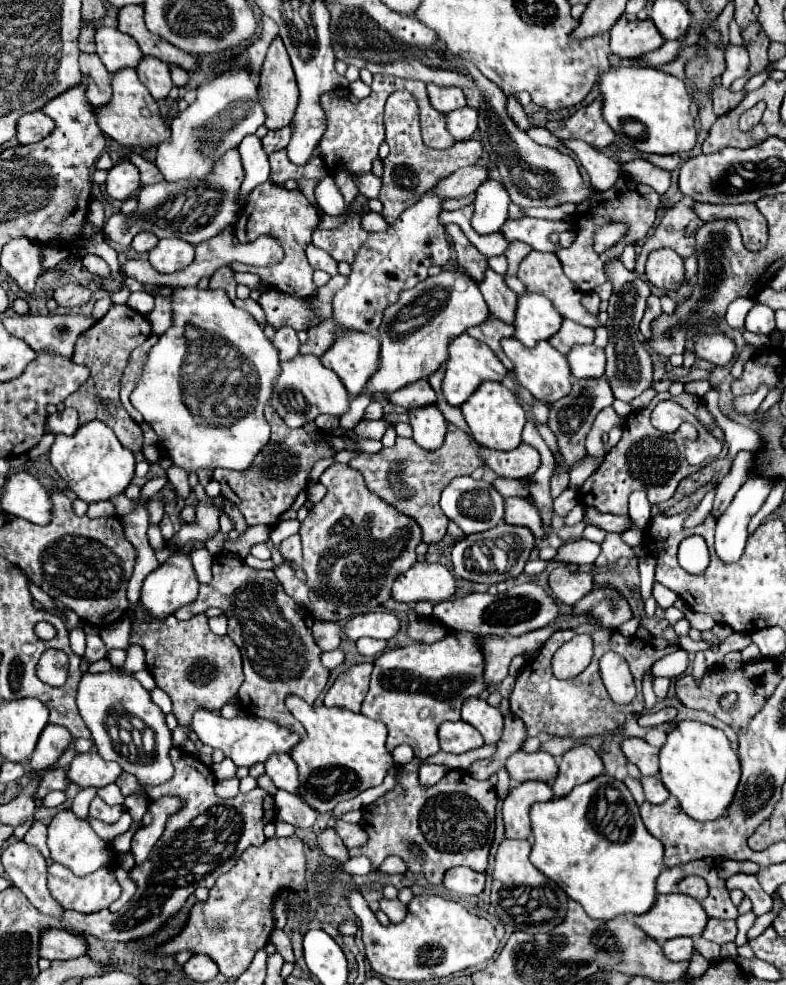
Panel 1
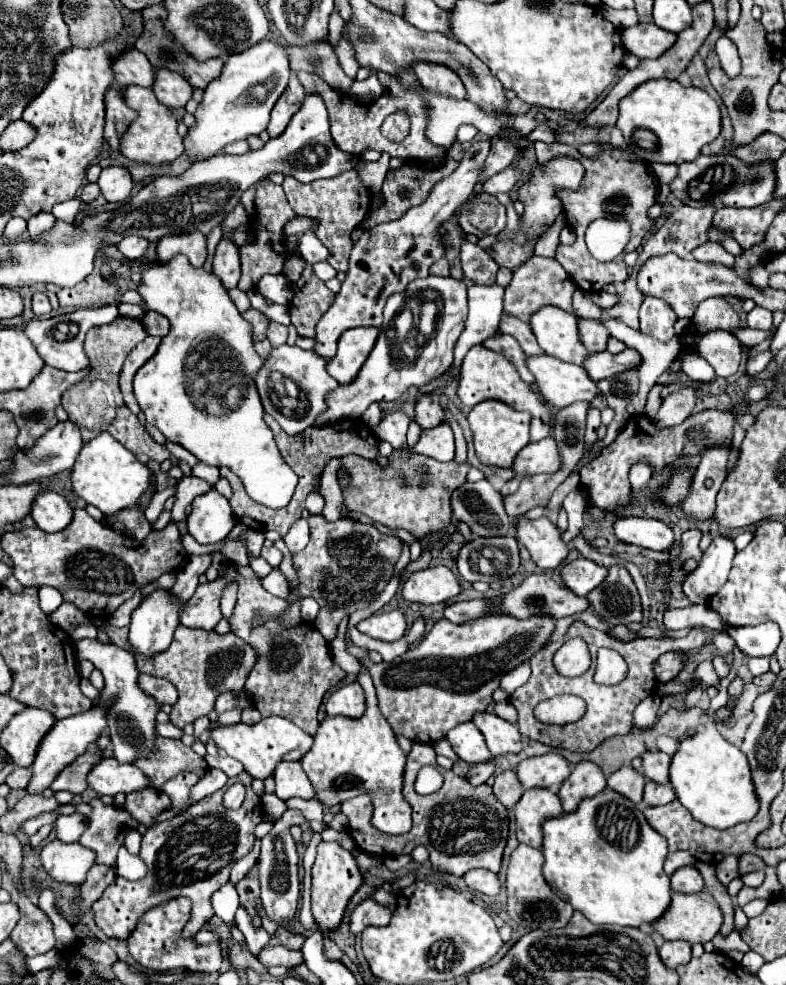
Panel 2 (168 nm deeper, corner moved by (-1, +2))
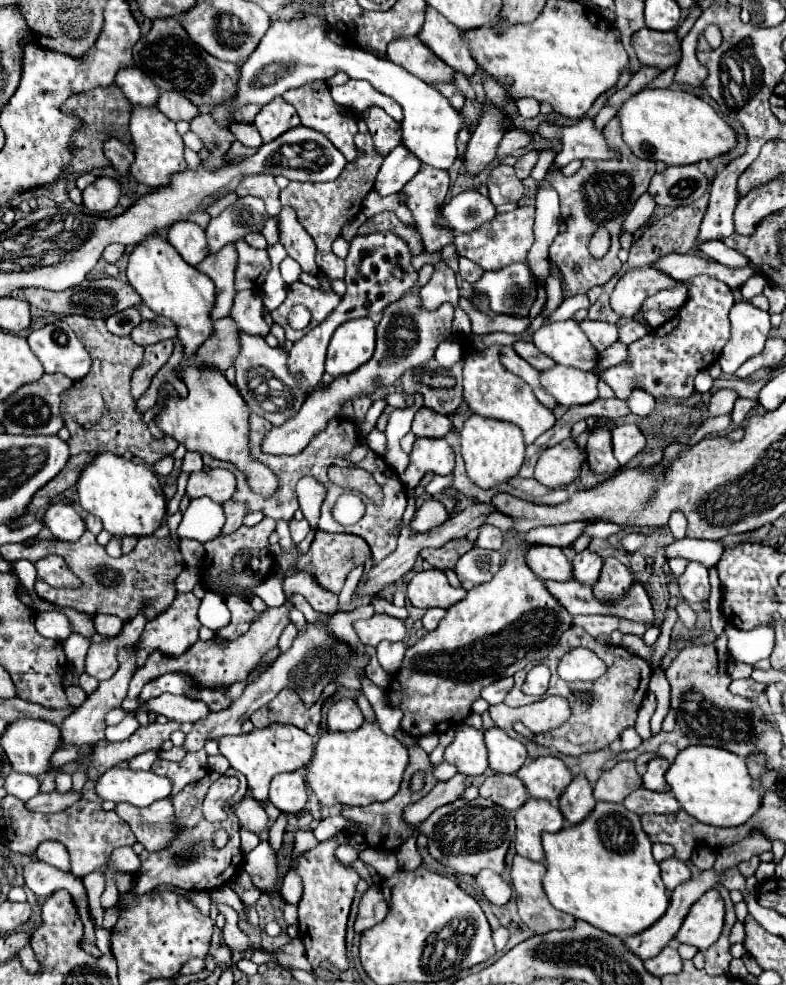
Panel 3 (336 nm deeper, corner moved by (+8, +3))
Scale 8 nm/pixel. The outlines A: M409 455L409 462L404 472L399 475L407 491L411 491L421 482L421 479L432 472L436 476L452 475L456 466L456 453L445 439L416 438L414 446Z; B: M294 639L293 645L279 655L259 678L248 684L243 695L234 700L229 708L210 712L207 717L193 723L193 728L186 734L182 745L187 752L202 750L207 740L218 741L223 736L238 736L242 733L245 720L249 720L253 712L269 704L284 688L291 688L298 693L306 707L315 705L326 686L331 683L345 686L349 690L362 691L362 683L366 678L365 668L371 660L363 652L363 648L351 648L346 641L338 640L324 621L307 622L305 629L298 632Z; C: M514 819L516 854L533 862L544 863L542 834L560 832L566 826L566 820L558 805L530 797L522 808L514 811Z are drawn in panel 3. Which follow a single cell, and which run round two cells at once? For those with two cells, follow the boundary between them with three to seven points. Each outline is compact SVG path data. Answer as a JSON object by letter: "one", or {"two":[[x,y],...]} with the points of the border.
{"A":"one","B":"one","C":"one"}

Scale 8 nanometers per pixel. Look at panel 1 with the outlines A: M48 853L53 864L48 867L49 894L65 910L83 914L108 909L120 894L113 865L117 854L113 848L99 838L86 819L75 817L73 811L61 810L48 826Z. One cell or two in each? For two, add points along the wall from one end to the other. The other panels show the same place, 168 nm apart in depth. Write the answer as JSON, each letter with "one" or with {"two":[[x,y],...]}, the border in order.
{"A":{"two":[[53,862],[66,866],[79,876],[89,874],[104,864],[109,863],[112,865]]}}

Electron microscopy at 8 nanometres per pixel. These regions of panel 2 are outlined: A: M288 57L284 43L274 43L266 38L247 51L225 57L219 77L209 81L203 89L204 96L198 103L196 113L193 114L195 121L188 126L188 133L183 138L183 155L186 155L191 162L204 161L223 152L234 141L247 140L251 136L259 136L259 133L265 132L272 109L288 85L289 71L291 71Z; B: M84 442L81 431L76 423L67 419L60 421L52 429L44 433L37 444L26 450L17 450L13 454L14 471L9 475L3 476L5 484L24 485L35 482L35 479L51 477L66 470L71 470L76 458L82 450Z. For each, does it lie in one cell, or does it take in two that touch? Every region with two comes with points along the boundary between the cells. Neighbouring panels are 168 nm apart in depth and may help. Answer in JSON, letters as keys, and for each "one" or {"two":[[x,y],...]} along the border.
{"A":"one","B":"one"}

